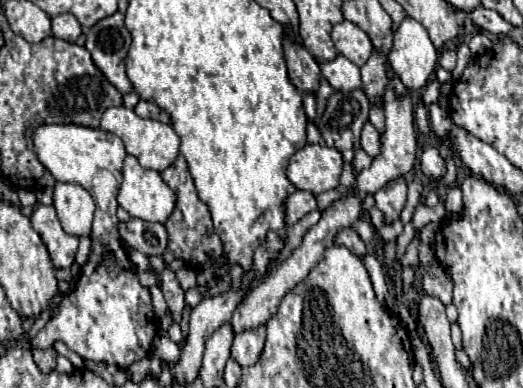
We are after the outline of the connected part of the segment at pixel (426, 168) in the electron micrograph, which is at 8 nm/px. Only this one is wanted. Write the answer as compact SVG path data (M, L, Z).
M426 148L422 152L422 158L420 158L420 164L422 164L422 172L426 176L430 176L432 180L440 180L446 176L446 162L444 158L440 156L438 148Z

